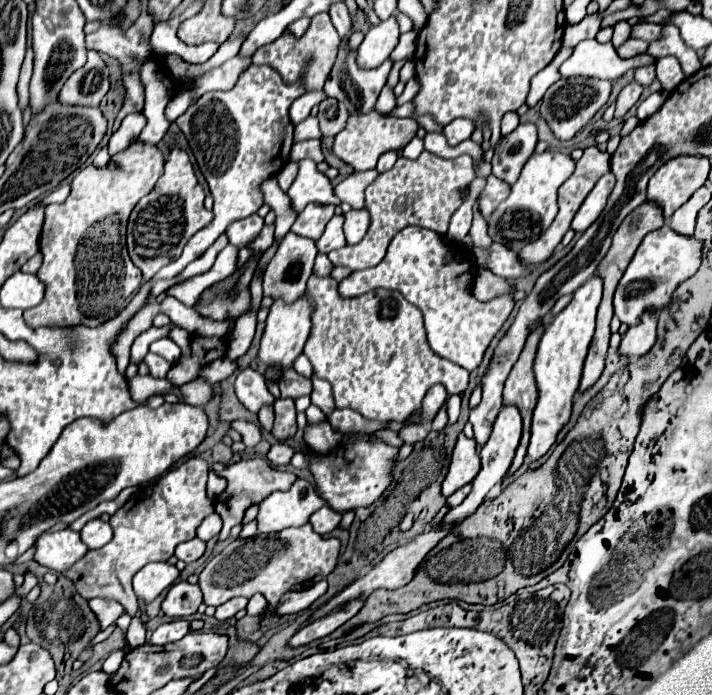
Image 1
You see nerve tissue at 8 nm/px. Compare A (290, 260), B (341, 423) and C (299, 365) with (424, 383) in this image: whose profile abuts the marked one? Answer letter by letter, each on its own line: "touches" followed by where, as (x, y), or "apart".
A: touches (307, 281)
B: touches (360, 414)
C: touches (310, 362)

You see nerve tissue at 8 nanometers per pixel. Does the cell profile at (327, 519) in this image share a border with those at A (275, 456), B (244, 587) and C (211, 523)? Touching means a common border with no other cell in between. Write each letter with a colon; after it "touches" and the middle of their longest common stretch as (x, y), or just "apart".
A: apart
B: touches (315, 531)
C: apart

